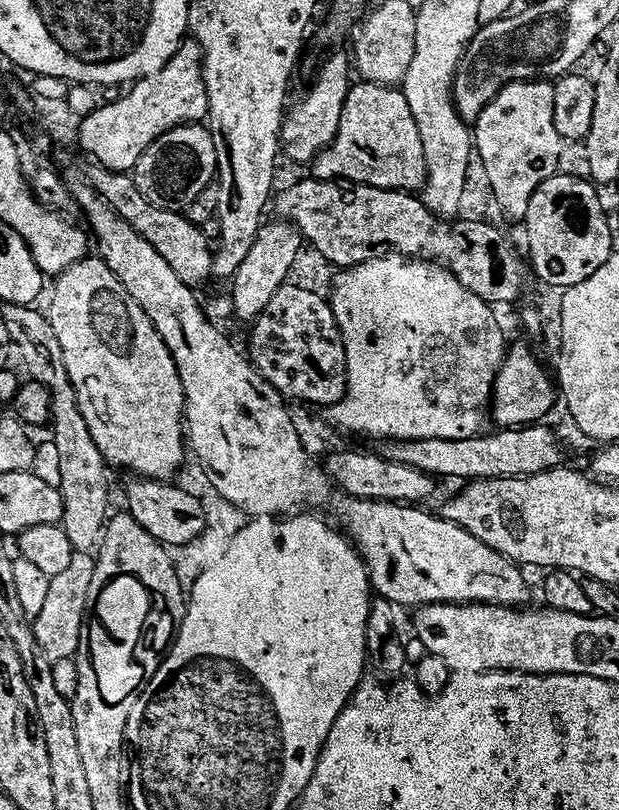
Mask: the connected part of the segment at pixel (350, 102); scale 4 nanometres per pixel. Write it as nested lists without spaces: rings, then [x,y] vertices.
[[[353,83],[348,89],[338,132],[332,144],[328,145],[314,161],[315,179],[347,182],[352,186],[365,184],[367,188],[385,188],[391,192],[399,190],[411,193],[413,190],[423,189],[426,183],[426,169],[420,127],[418,122],[414,122],[414,114],[410,114],[410,106],[403,91],[396,86],[359,83]]]

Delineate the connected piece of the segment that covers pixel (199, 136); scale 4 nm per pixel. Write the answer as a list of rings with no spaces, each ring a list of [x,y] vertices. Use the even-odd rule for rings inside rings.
[[[188,124],[185,128],[173,126],[140,155],[134,169],[135,186],[154,206],[183,213],[194,198],[213,183],[216,156],[218,160],[218,141],[207,127],[199,128],[196,124]]]

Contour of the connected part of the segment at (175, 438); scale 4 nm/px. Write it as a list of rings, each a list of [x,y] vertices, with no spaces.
[[[99,258],[81,260],[61,272],[53,284],[45,316],[62,349],[71,384],[92,404],[96,424],[94,420],[91,430],[98,450],[113,469],[125,468],[145,480],[171,481],[184,460],[184,448],[186,452],[186,401],[176,363],[164,339],[147,314],[134,311],[122,282]]]

